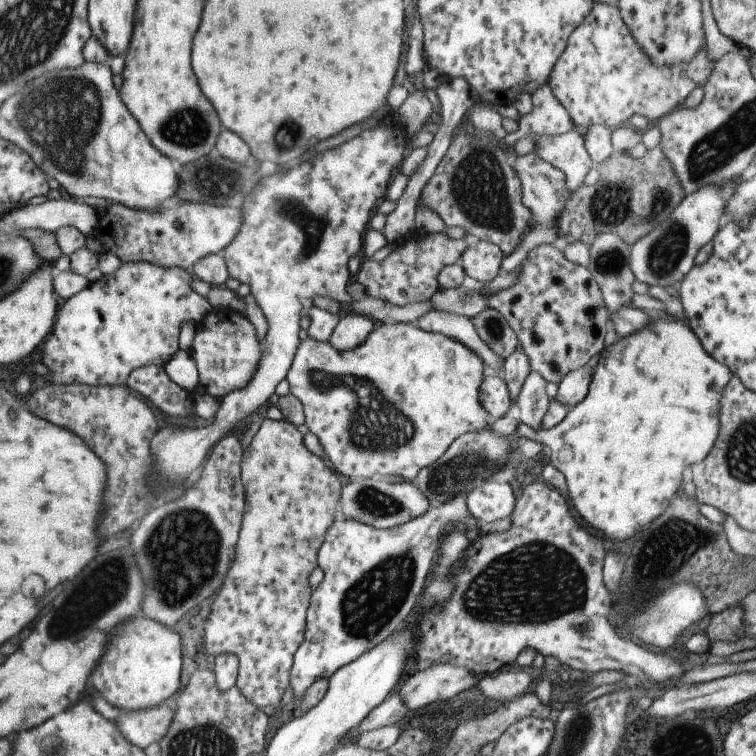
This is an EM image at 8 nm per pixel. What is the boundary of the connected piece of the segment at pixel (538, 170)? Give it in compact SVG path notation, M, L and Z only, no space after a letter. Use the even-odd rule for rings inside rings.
M535 153L516 156L512 169L519 178L522 203L531 211L532 218L541 227L555 225L556 218L565 208L565 201L570 197L564 183L564 174L553 168L552 164L541 160Z

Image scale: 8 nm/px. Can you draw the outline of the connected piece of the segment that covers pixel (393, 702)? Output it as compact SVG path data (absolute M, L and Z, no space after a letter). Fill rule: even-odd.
M391 694L381 704L373 707L373 710L362 720L361 724L356 726L358 735L353 737L349 742L355 742L361 733L380 727L381 725L393 725L395 722L399 722L399 719L404 716L406 711L398 695L393 696Z

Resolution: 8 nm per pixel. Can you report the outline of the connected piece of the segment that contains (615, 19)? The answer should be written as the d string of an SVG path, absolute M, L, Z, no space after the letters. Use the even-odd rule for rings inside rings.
M593 3L589 14L568 36L566 48L552 66L545 85L565 109L574 128L583 130L589 125L601 125L609 127L612 131L624 125L628 126L627 118L635 113L645 116L649 123L659 120L675 107L682 106L684 98L693 88L703 88L711 71L712 67L705 58L705 47L702 47L689 62L656 67L635 44L625 23L620 19L618 8Z

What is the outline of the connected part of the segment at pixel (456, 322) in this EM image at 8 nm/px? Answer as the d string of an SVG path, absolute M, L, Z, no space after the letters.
M427 311L415 320L415 324L425 332L439 333L459 341L479 356L497 375L501 375L504 360L477 336L473 323L467 317L441 311Z

